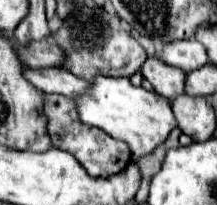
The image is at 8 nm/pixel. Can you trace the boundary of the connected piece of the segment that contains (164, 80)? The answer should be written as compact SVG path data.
M156 56L148 58L142 64L142 76L154 86L154 92L158 92L160 96L166 96L168 100L174 100L180 94L184 94L186 72L166 64Z

